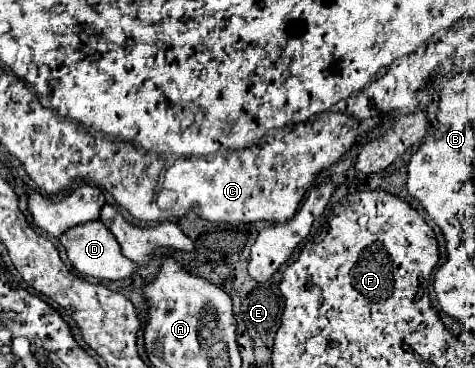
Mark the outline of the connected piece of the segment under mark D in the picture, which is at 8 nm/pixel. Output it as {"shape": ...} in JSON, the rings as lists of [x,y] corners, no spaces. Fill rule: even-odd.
{"shape":[[[100,220],[78,224],[70,230],[66,230],[58,240],[64,246],[64,252],[70,260],[70,264],[82,276],[92,276],[98,280],[122,280],[122,278],[128,278],[136,270],[136,262],[128,260],[120,252],[116,238],[112,236],[112,232],[108,232],[108,228],[104,228],[104,224],[100,224]]]}

